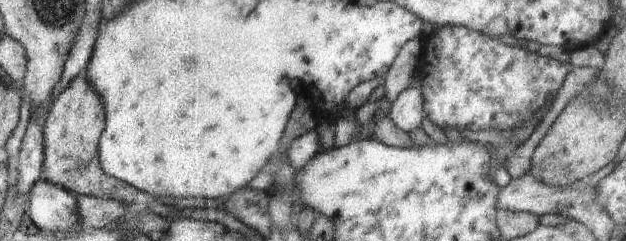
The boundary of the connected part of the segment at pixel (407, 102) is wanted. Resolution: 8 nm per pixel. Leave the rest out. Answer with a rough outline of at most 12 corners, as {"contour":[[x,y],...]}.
{"contour":[[410,85],[392,103],[390,120],[410,133],[421,126],[423,92]]}

